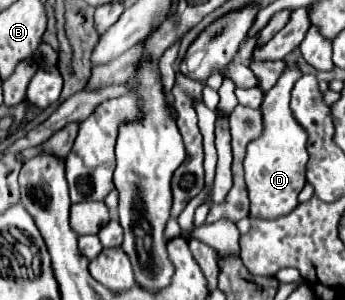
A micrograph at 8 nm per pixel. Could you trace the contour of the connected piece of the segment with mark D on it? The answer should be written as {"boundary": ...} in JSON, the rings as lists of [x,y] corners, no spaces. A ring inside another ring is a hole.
{"boundary":[[[287,60],[285,72],[277,80],[277,84],[265,94],[261,112],[265,120],[265,132],[261,138],[251,140],[247,146],[245,156],[245,182],[249,190],[249,216],[259,218],[277,218],[283,214],[289,214],[297,206],[297,196],[303,190],[305,184],[305,170],[309,162],[307,154],[307,142],[309,134],[307,130],[295,120],[291,111],[291,91],[293,84],[299,80],[301,68],[295,60]]]}

